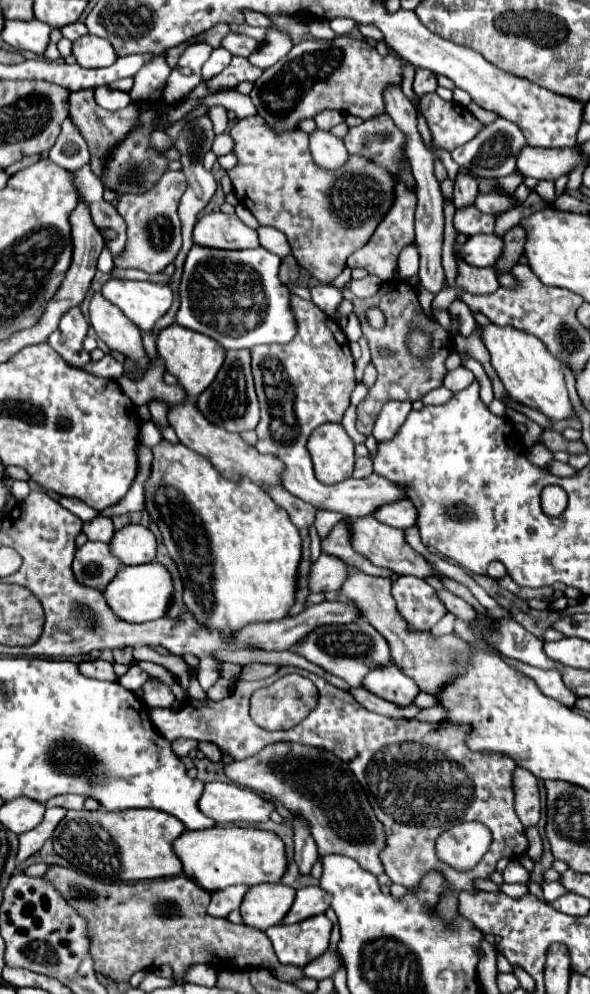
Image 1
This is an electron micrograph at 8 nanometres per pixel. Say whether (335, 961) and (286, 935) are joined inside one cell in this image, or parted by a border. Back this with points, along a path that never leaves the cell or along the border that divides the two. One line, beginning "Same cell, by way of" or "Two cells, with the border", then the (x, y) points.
Two cells, with the border (302, 969), (309, 962), (319, 958), (319, 956), (322, 956), (330, 949)

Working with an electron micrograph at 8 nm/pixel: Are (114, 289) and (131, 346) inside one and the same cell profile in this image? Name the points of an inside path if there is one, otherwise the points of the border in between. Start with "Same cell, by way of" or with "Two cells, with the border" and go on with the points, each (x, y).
Two cells, with the border (101, 291), (103, 296), (107, 297), (115, 306), (118, 306), (121, 312), (142, 332)

